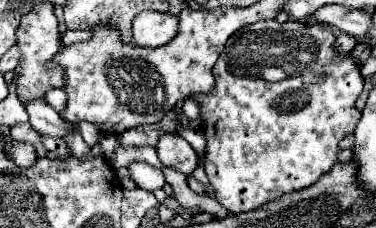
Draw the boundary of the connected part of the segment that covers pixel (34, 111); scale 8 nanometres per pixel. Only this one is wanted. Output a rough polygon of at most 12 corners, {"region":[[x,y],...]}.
{"region":[[30,99],[24,109],[38,133],[64,137],[72,123],[44,99]]}

